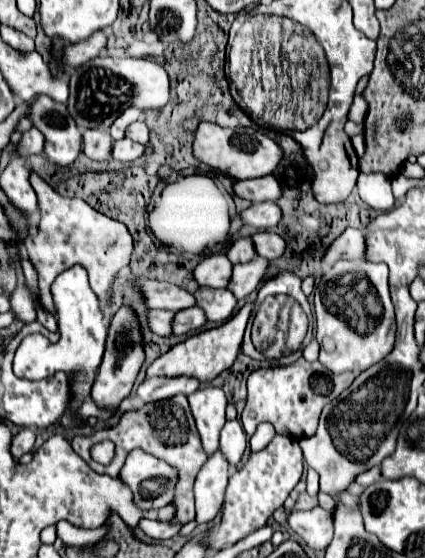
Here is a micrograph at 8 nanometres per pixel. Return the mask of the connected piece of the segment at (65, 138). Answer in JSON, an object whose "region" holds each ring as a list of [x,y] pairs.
{"region":[[[39,95],[29,117],[45,135],[43,153],[49,161],[57,165],[71,165],[79,157],[83,149],[83,135],[75,125],[75,119],[67,113],[67,105],[55,103],[47,95]]]}

